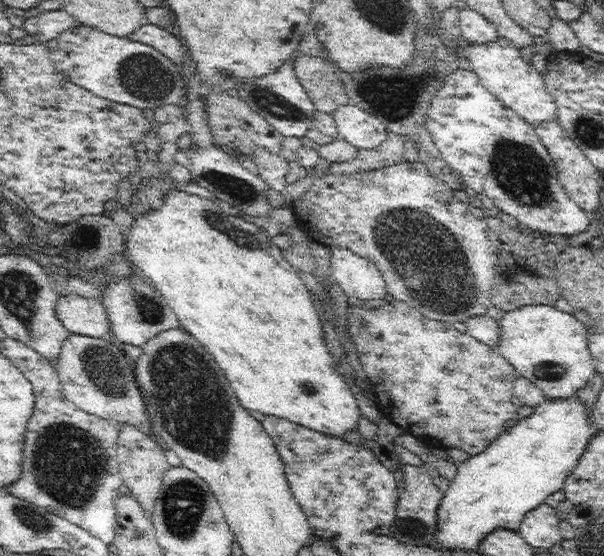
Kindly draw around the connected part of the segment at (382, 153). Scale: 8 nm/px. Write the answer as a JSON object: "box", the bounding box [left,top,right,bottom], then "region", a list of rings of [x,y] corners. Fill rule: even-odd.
{"box":[331,130,404,174],"region":[[[388,130],[387,138],[371,151],[363,151],[358,149],[356,157],[345,162],[333,163],[331,165],[332,172],[344,172],[345,174],[353,172],[353,170],[361,170],[365,168],[389,166],[404,159],[404,142],[403,134]]]}

